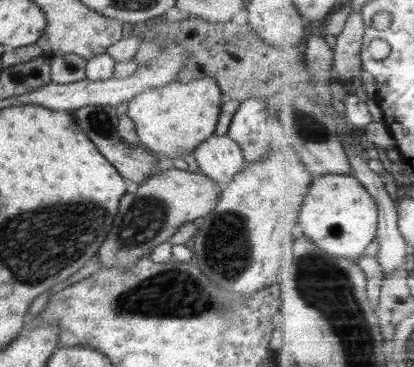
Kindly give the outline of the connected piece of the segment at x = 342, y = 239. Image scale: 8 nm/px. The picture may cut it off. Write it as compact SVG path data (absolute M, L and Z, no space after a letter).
M352 175L317 177L300 214L300 233L309 236L333 257L361 258L378 239L380 207L367 186Z

